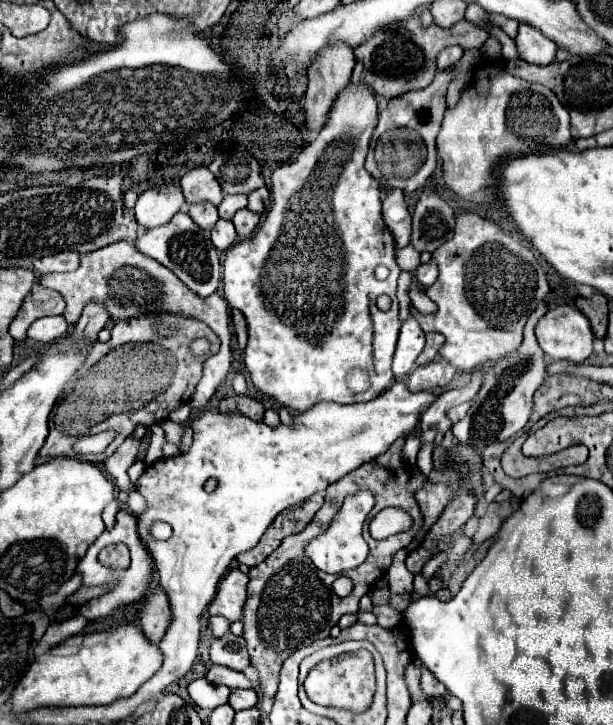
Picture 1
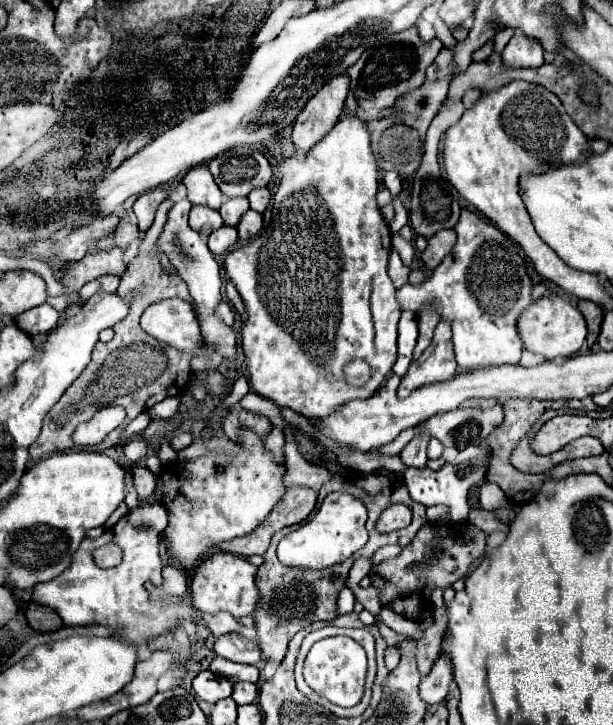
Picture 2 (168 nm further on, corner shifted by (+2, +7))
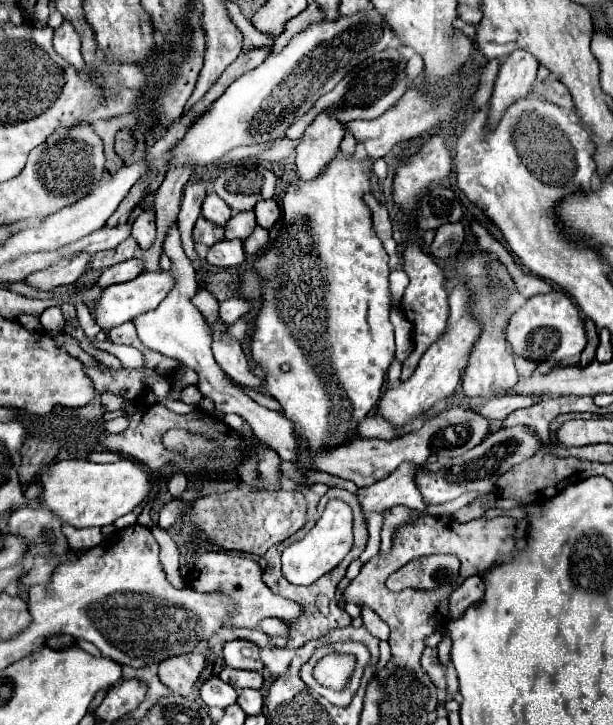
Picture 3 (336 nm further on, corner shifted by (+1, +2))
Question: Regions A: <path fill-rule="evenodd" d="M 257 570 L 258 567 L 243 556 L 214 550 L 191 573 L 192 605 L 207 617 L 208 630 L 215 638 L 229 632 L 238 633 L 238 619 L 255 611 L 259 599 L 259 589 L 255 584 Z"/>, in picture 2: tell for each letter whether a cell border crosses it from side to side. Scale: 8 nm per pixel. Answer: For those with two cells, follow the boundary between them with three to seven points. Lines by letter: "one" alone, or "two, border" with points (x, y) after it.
A: two, border (206, 616), (219, 611), (226, 611), (237, 619)

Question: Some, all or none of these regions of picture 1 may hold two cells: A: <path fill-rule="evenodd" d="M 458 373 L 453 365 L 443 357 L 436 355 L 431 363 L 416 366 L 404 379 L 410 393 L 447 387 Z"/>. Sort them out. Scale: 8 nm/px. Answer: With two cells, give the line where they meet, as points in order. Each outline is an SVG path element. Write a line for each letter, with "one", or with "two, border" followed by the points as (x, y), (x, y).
A: one

